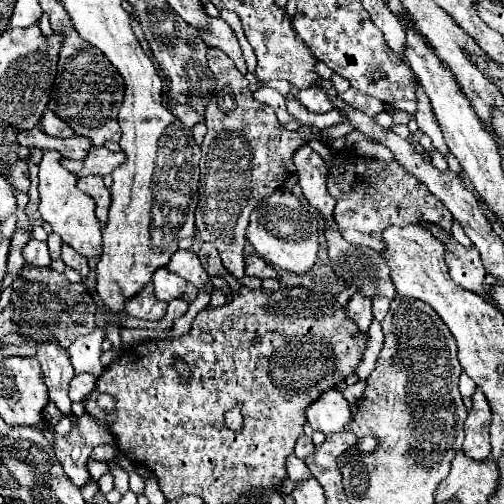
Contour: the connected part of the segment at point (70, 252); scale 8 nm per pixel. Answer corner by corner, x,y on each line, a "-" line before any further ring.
62,245
62,261
68,265
68,267
72,267
72,269
76,269
84,279
90,275
90,267
88,267
88,261
86,261
86,257
82,257
80,253
76,253
70,245

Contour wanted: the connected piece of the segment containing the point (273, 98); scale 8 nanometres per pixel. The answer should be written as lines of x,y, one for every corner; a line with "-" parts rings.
262,87
262,89
254,91
254,95
256,95
256,101
260,101
260,103
266,103
266,105
274,107
276,117
278,117
278,121
280,121
280,123
288,123
288,121
292,121
292,115
286,111
284,95
280,95
276,89

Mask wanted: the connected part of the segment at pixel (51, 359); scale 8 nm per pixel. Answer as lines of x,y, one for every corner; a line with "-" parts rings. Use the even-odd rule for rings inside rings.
38,343
36,359
42,365
42,375
44,375
44,383
48,387
50,401
56,403
56,407
62,411
62,415
72,421
72,427
78,427
78,421
76,421
74,413
70,411
72,401
68,397
70,381
74,377
72,363
68,361
68,351
60,349
58,343

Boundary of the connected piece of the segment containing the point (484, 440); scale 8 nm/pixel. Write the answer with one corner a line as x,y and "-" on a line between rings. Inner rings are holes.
476,387
474,395
472,395
472,409
468,411
468,419
464,423
464,453
472,459
486,459
490,457
492,445
490,445
490,421
492,421
492,411
488,407
488,401
484,399
484,393
480,391
480,387

